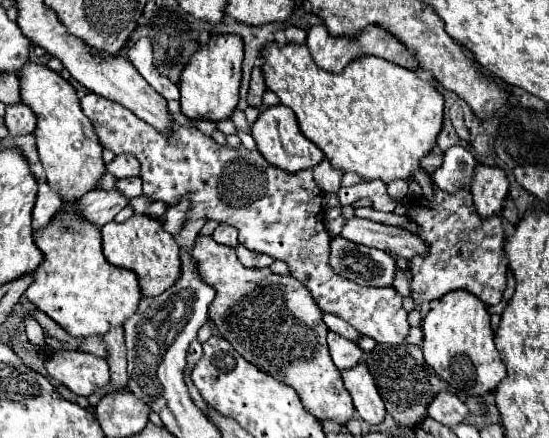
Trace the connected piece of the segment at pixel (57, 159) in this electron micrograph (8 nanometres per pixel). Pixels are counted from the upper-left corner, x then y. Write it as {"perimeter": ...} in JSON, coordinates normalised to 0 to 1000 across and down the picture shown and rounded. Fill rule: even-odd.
{"perimeter":[[[46,142],[35,164],[35,187],[38,233],[64,251],[67,265],[67,342],[89,425],[100,429],[118,457],[140,457],[162,434],[173,434],[180,406],[191,393],[191,370],[184,361],[188,338],[180,329],[180,315],[169,306],[162,269],[144,242],[137,201],[82,146],[64,142]]]}

